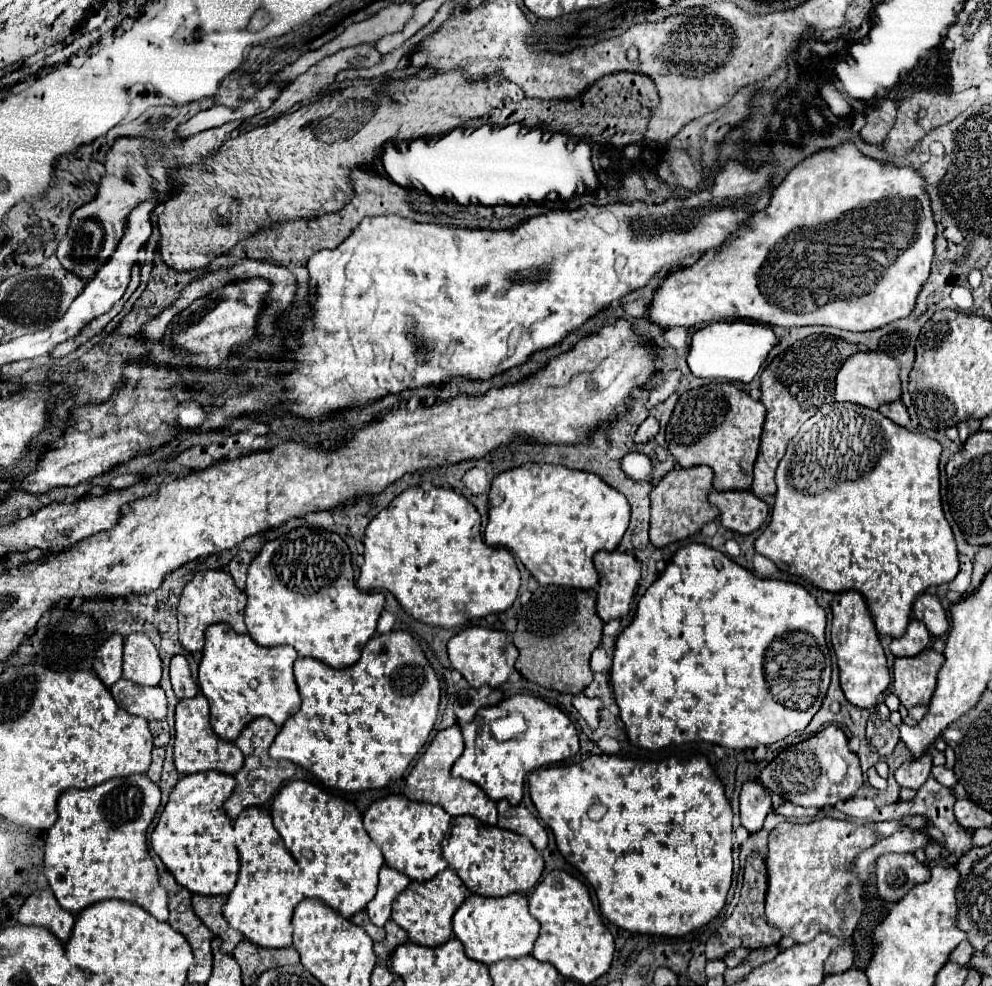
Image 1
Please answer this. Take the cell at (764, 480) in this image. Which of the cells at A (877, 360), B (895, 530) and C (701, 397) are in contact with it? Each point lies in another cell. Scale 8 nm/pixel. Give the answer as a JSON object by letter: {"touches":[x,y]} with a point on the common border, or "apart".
{"A":{"touches":[843,365]},"B":{"touches":[785,451]},"C":{"touches":[759,441]}}

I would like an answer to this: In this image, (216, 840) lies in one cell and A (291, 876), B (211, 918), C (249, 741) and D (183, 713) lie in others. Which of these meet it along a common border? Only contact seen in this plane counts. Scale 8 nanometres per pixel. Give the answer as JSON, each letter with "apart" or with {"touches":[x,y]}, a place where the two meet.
{"A":{"touches":[238,859]},"B":{"touches":[209,895]},"C":{"touches":[227,799]},"D":{"touches":[209,770]}}

